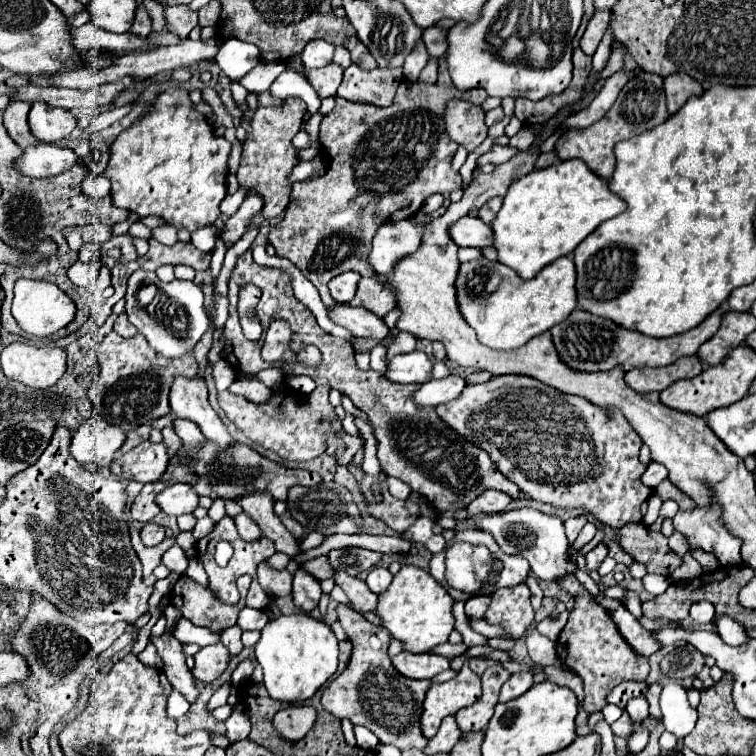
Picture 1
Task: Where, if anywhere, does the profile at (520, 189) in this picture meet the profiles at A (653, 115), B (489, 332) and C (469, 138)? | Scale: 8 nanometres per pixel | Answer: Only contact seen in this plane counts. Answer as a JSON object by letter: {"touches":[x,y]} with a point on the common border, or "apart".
{"A":{"touches":[587,165]},"B":{"touches":[533,276]},"C":"apart"}

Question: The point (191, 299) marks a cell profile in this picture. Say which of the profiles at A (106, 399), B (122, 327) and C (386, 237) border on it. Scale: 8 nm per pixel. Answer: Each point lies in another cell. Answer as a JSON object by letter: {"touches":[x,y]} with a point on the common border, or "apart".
{"A":{"touches":[160,353]},"B":{"touches":[131,322]},"C":"apart"}

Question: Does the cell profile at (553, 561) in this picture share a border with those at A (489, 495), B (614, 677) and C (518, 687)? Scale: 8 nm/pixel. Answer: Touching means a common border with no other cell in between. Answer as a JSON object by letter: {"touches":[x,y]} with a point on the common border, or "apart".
{"A":{"touches":[482,511]},"B":{"touches":[564,575]},"C":"apart"}

